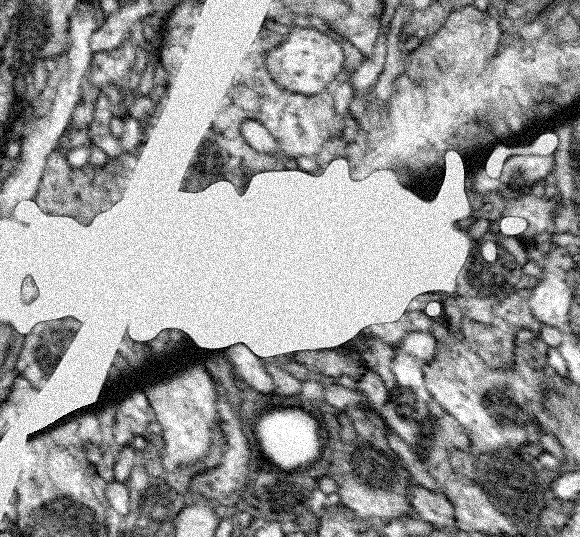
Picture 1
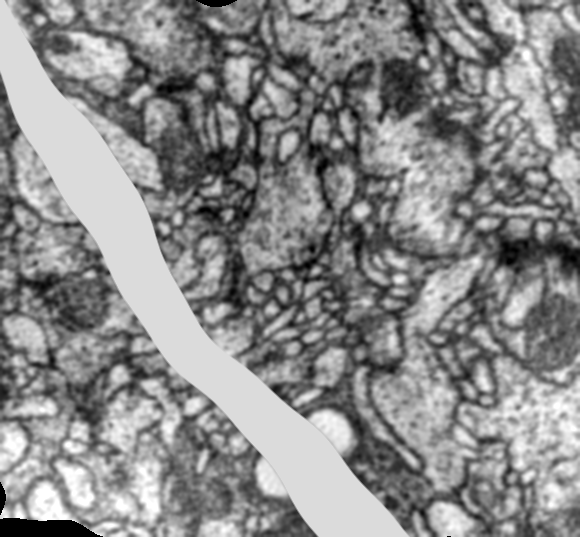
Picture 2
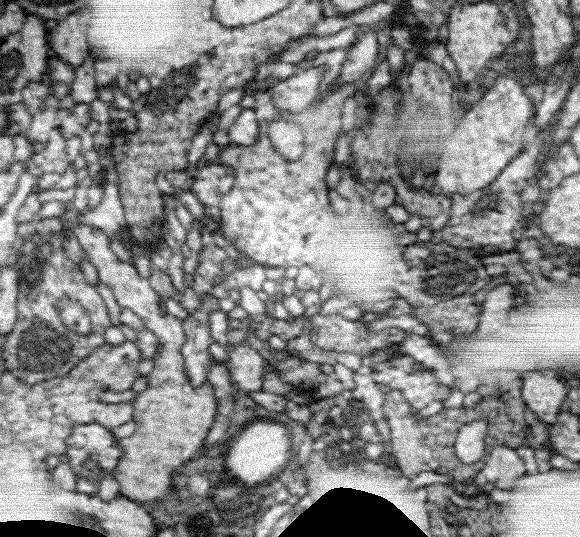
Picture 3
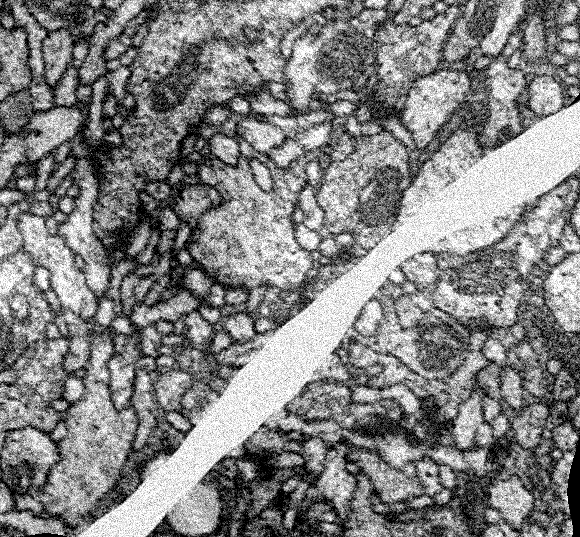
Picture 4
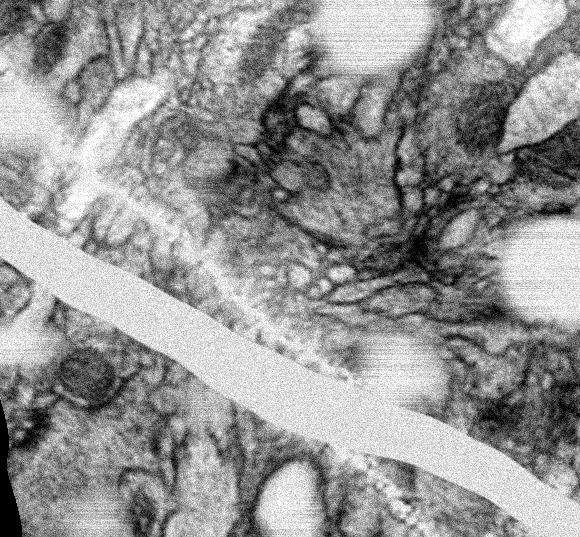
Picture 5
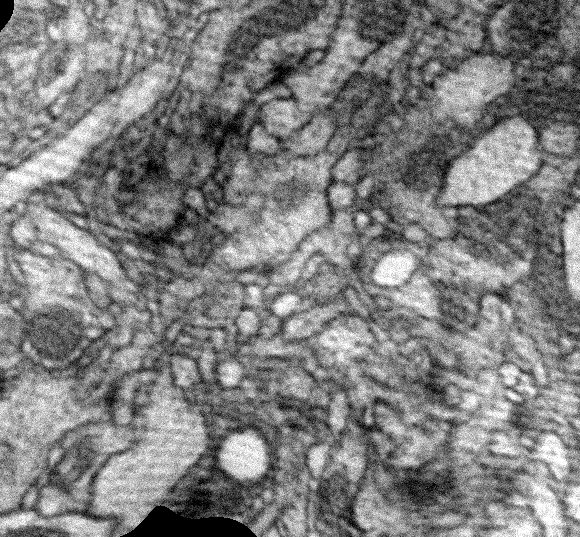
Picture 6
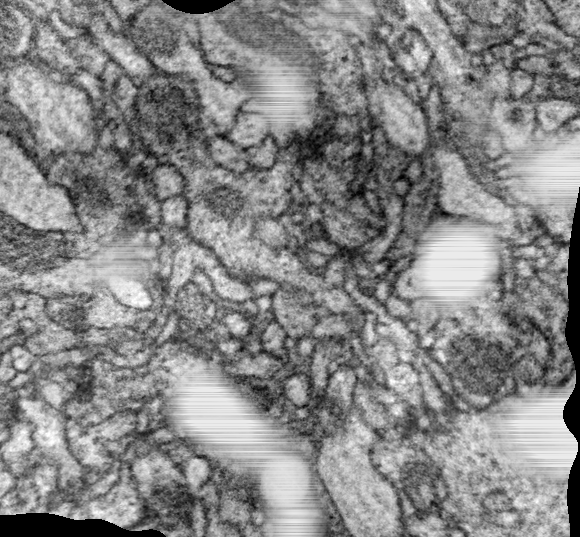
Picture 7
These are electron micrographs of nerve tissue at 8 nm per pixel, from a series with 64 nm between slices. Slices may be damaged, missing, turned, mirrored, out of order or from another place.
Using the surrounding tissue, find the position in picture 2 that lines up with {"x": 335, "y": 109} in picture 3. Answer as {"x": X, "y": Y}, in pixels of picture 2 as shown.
{"x": 258, "y": 128}

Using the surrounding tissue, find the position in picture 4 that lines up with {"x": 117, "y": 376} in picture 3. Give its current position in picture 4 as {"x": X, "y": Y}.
{"x": 51, "y": 379}

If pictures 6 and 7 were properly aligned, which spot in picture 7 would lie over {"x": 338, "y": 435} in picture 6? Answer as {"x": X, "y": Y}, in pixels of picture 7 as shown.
{"x": 172, "y": 445}

